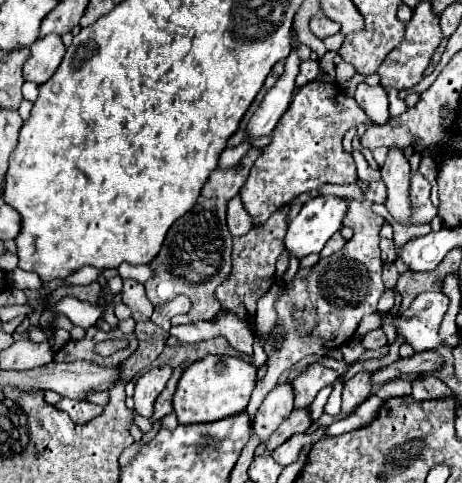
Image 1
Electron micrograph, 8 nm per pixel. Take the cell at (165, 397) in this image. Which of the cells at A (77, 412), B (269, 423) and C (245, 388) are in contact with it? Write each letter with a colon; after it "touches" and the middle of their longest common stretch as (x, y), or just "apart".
A: apart
B: apart
C: touches (175, 389)

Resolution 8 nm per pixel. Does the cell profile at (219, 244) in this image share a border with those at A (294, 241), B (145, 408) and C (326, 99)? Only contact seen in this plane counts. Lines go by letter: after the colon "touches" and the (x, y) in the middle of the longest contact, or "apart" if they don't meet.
A: apart
B: apart
C: touches (248, 172)

